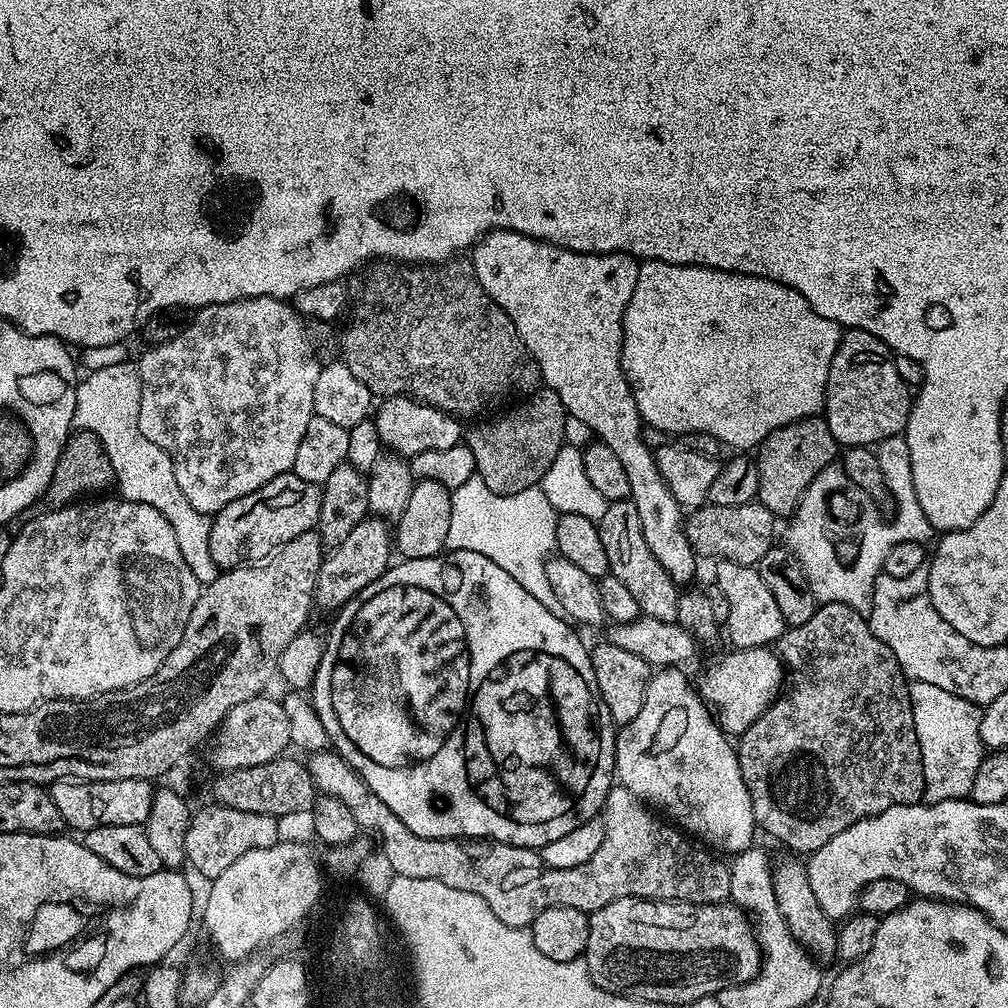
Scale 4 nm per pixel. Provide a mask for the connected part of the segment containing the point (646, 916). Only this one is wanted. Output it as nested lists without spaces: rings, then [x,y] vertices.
[[[627,896],[610,902],[610,906],[602,906],[602,910],[591,913],[590,942],[586,942],[586,950],[582,959],[590,970],[590,978],[602,990],[623,996],[632,996],[636,1000],[648,1000],[653,1006],[660,1004],[684,1004],[690,1006],[695,1000],[706,1000],[715,997],[716,993],[731,984],[745,984],[747,980],[753,980],[760,972],[762,953],[760,942],[754,931],[754,925],[746,915],[743,908],[737,908],[731,902],[723,904],[692,904],[689,900],[638,900]]]

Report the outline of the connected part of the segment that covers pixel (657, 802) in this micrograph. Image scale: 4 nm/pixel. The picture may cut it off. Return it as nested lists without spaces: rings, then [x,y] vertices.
[[[680,666],[653,671],[652,678],[646,686],[642,710],[638,710],[638,718],[623,725],[616,733],[614,776],[619,787],[630,790],[630,794],[634,794],[653,809],[659,810],[689,837],[703,842],[717,853],[739,854],[753,847],[752,835],[758,832],[752,799],[742,778],[740,758],[733,741],[720,727],[709,705],[701,700],[699,691],[694,687],[693,681],[692,684],[688,681],[684,671],[685,669]]]

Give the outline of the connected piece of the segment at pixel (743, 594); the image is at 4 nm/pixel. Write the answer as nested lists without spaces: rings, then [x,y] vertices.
[[[721,560],[715,567],[714,584],[721,588],[729,602],[729,616],[726,621],[727,639],[729,636],[736,648],[762,648],[779,641],[786,631],[786,625],[766,582],[762,582],[759,571],[747,564],[735,564],[729,560]]]

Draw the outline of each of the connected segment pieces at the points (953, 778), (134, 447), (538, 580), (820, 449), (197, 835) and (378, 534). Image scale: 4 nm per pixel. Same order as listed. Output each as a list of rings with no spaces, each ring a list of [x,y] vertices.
[[[911,681],[908,685],[908,693],[914,714],[914,730],[918,734],[918,746],[922,754],[924,800],[930,804],[937,804],[947,800],[962,800],[971,797],[974,774],[978,774],[978,766],[983,764],[986,755],[986,749],[980,737],[981,709],[966,698],[958,697],[929,682]]]
[[[131,363],[118,366],[105,366],[103,370],[94,370],[76,385],[76,405],[74,406],[73,425],[81,432],[89,432],[100,440],[105,454],[109,456],[115,472],[115,487],[120,487],[119,495],[130,502],[149,504],[170,522],[178,538],[178,550],[186,558],[186,566],[194,574],[201,586],[215,582],[218,569],[214,558],[210,558],[210,530],[212,516],[206,512],[194,510],[174,478],[174,466],[166,450],[159,448],[138,426],[140,409],[140,374]]]
[[[471,476],[462,486],[451,489],[450,531],[446,533],[449,549],[470,550],[498,562],[514,582],[519,582],[529,594],[534,594],[546,610],[555,616],[564,616],[562,602],[554,598],[548,577],[548,561],[556,552],[556,517],[553,501],[543,487],[527,488],[518,494],[499,496],[482,482],[480,476]]]
[[[819,415],[808,416],[805,420],[790,422],[766,437],[754,459],[758,466],[758,490],[756,495],[759,503],[770,510],[773,517],[788,518],[800,505],[804,491],[819,472],[837,459],[838,445],[834,434],[830,434],[828,424]]]
[[[221,806],[211,807],[202,809],[200,813],[197,811],[186,830],[187,863],[193,864],[207,878],[222,874],[222,870],[238,862],[246,850],[274,846],[281,839],[277,817]]]
[[[365,518],[350,530],[350,535],[321,559],[316,579],[315,603],[324,608],[339,610],[370,582],[387,572],[394,560],[394,536],[389,525],[379,518]]]

